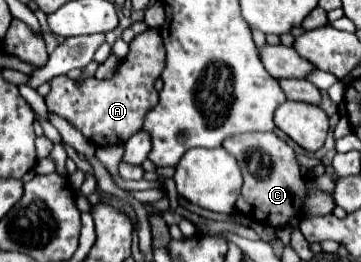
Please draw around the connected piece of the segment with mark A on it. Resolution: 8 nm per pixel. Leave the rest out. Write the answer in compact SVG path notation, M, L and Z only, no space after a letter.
M145 29L135 35L129 43L129 53L121 59L115 75L111 79L85 79L81 83L69 79L67 75L57 75L49 81L51 91L45 97L49 111L65 117L75 129L79 129L85 139L97 149L115 147L125 143L135 131L143 127L143 119L151 107L157 103L157 91L153 87L155 79L161 75L165 63L163 39L157 29Z

